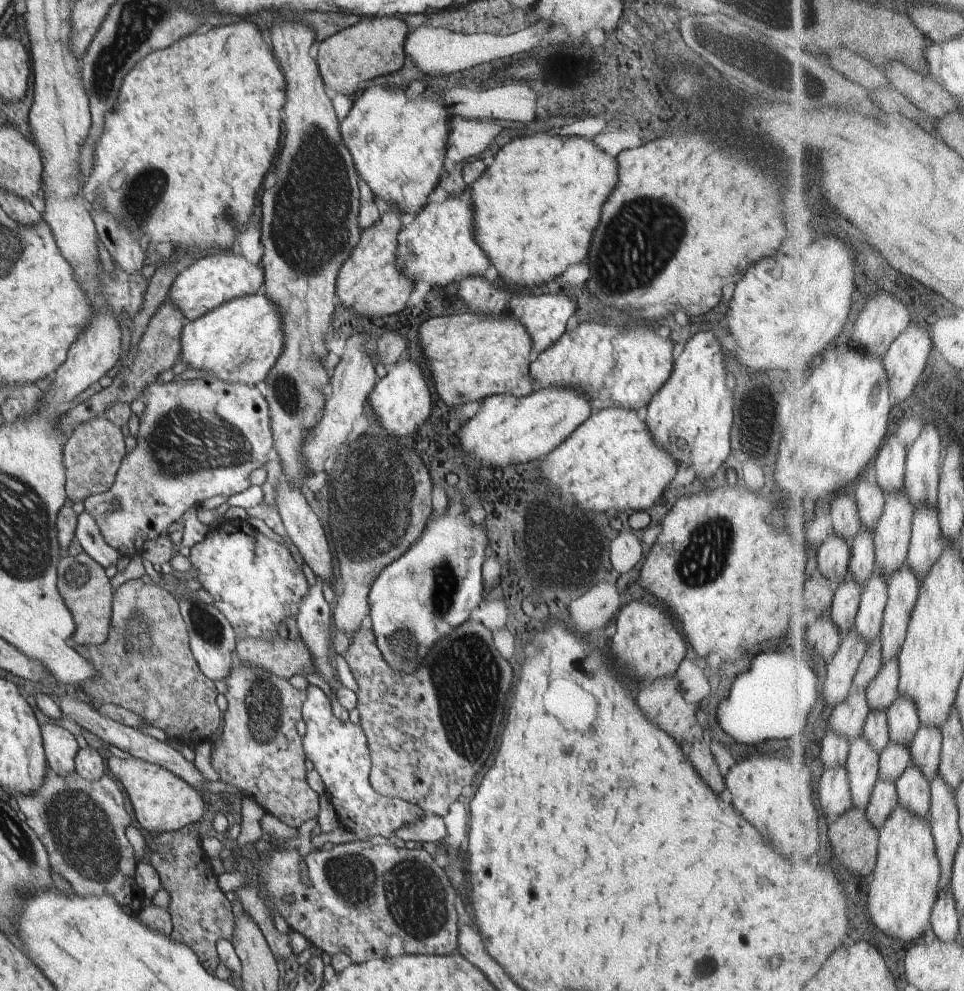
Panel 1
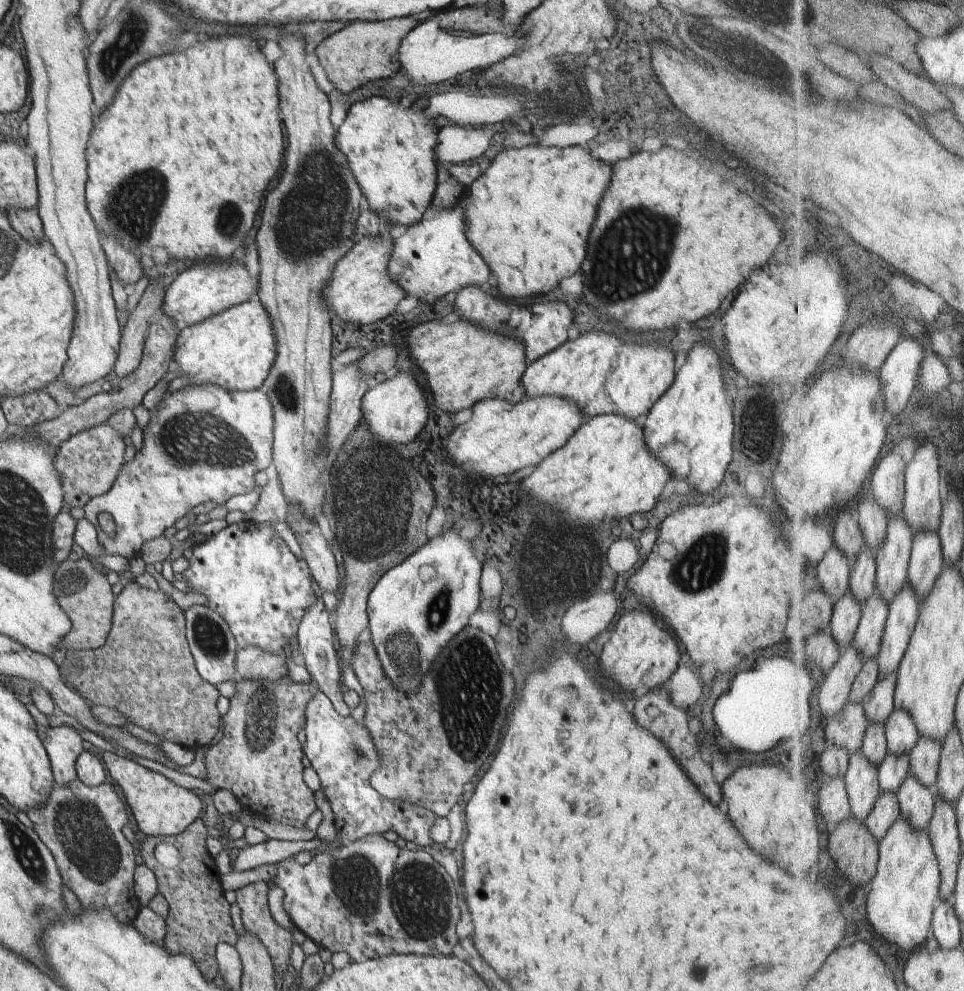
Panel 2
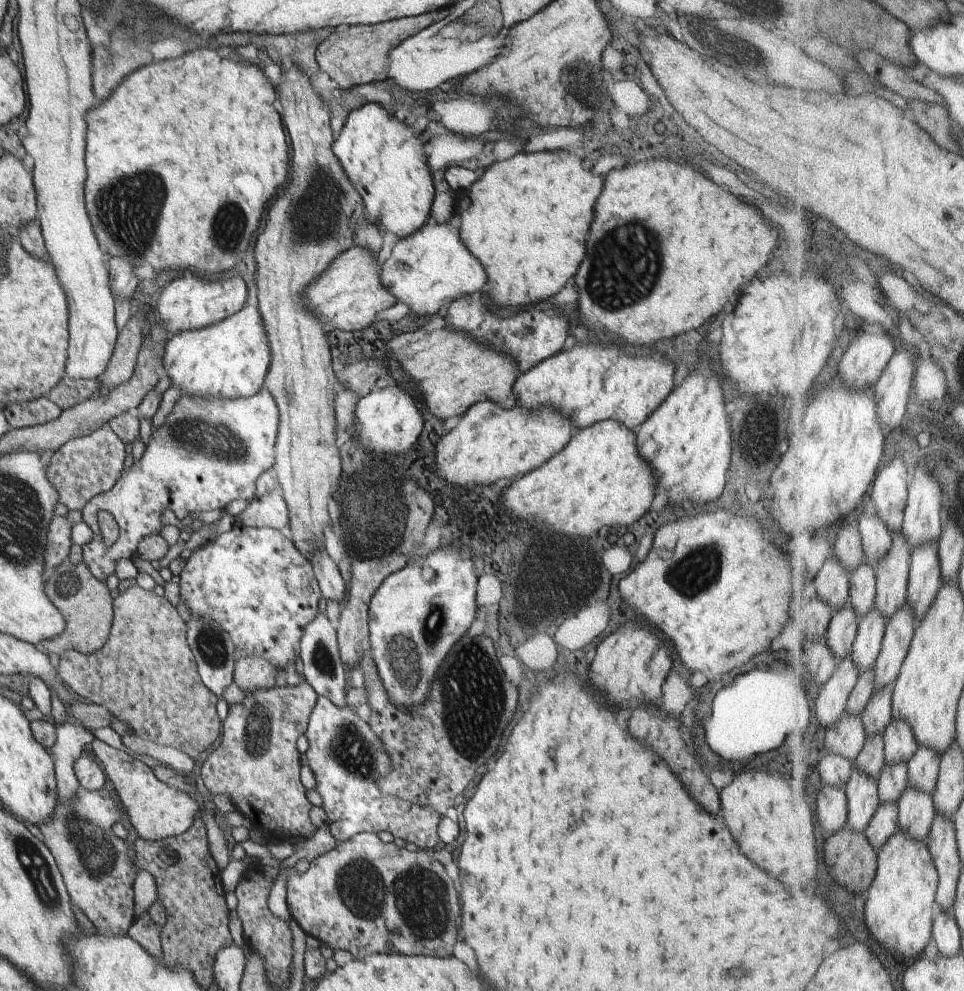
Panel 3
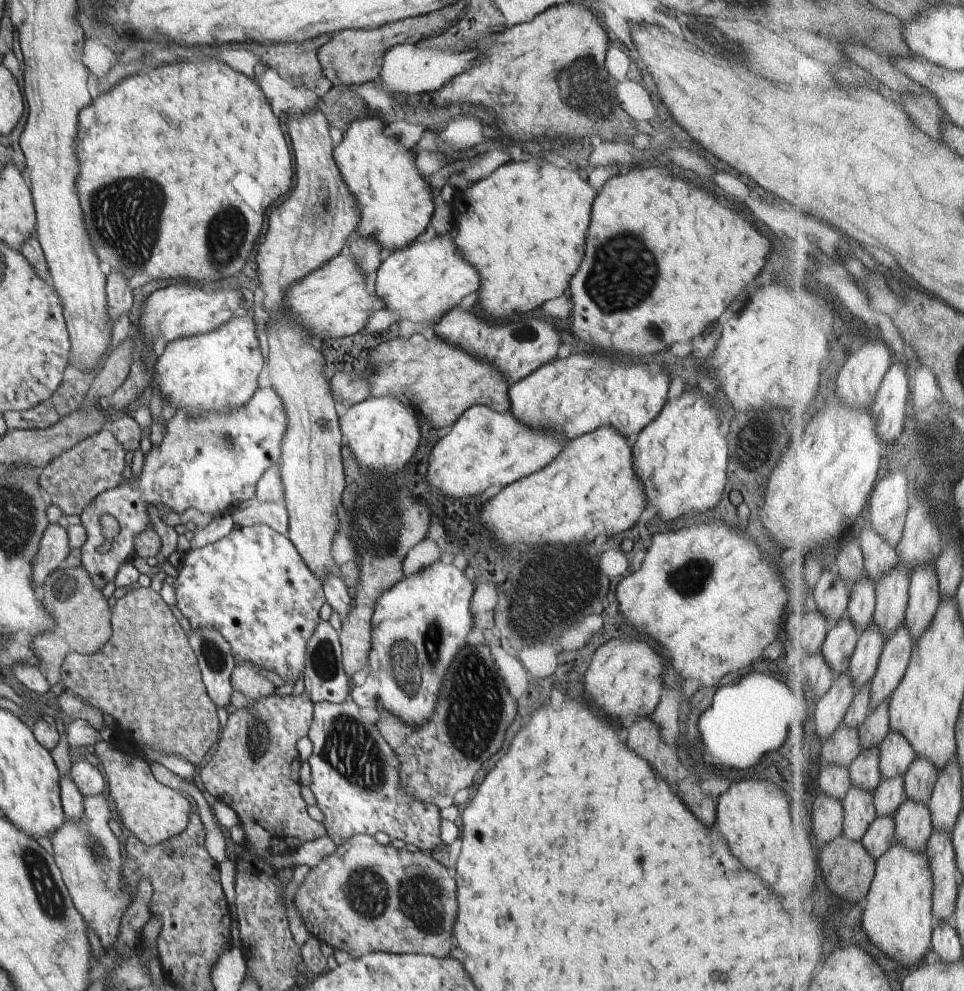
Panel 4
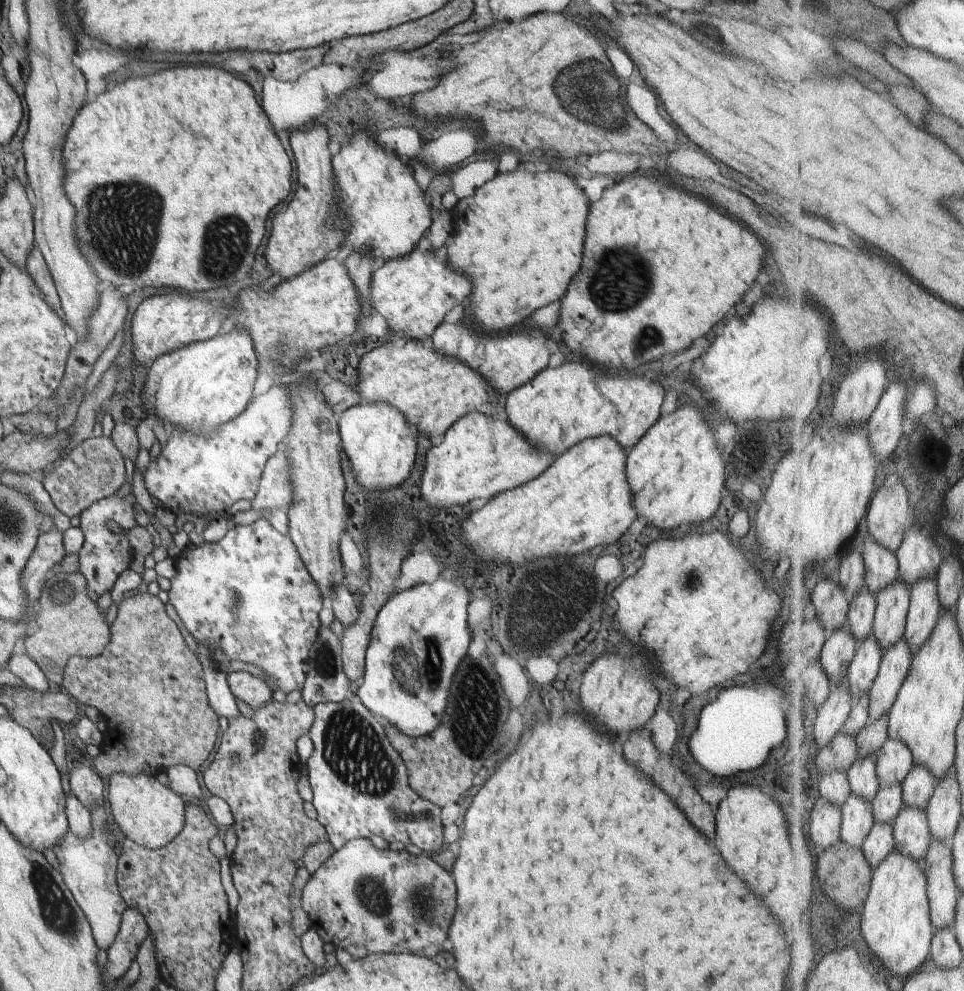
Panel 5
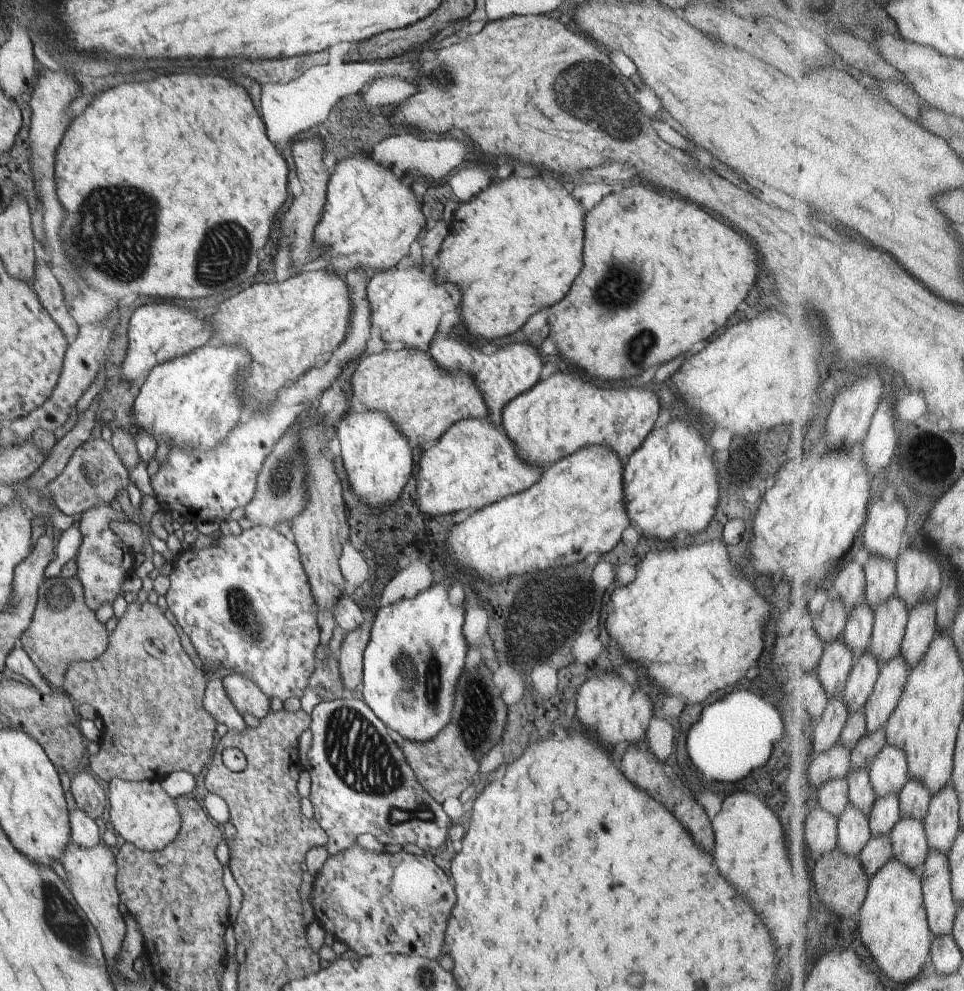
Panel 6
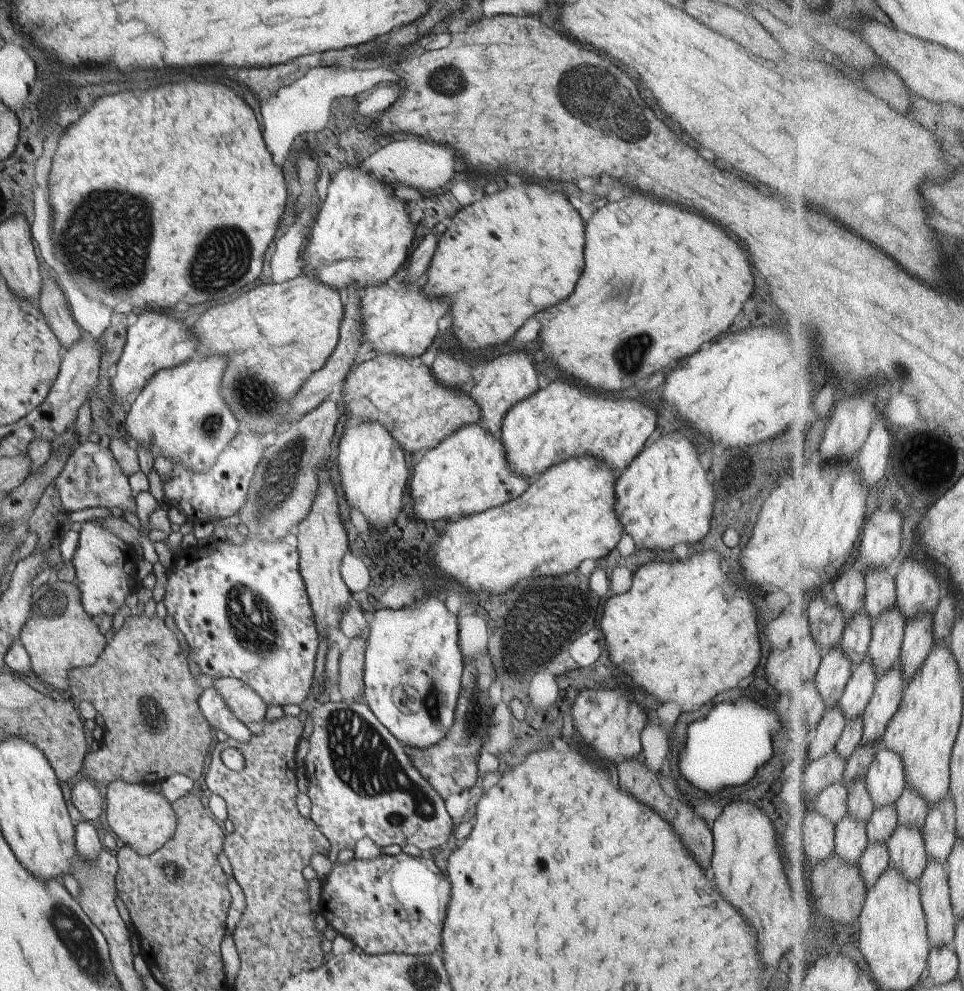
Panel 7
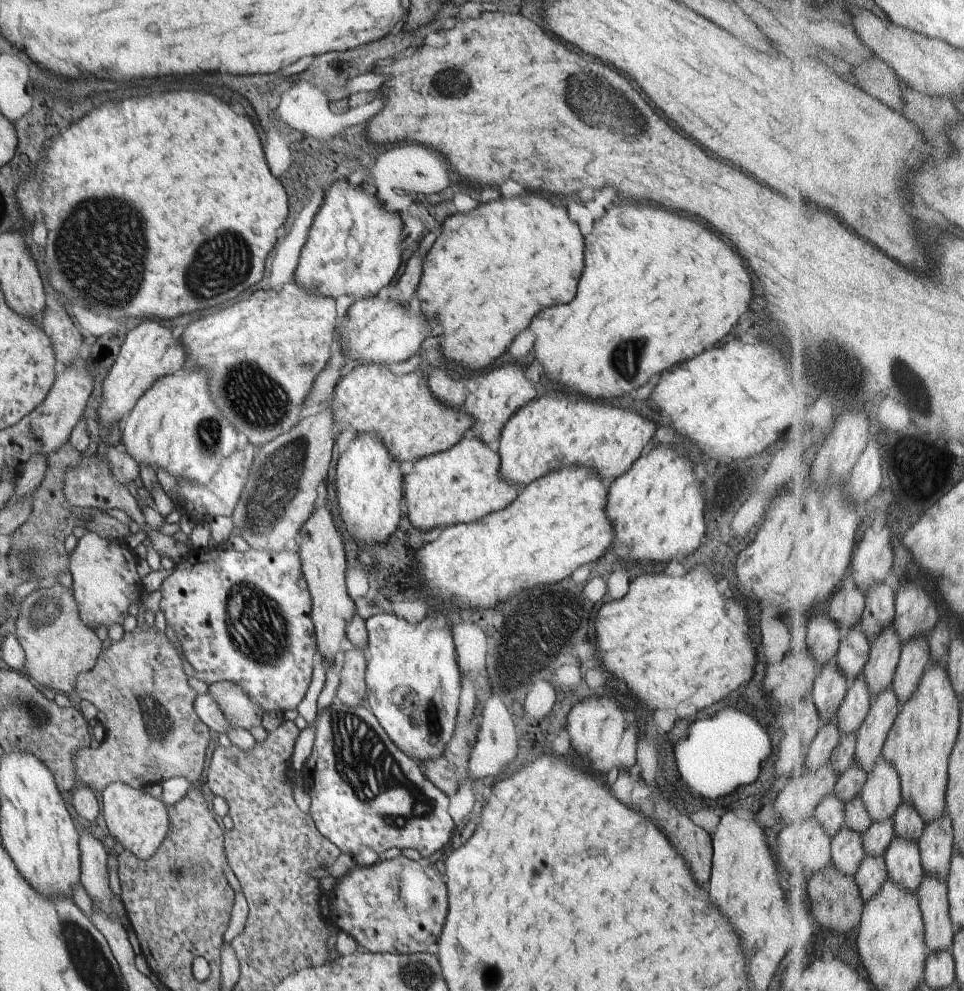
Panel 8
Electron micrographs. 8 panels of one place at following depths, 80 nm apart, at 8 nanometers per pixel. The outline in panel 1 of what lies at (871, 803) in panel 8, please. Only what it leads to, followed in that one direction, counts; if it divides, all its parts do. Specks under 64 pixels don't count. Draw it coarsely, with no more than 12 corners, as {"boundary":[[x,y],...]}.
{"boundary":[[916,702],[888,713],[893,742],[911,746],[923,727]]}

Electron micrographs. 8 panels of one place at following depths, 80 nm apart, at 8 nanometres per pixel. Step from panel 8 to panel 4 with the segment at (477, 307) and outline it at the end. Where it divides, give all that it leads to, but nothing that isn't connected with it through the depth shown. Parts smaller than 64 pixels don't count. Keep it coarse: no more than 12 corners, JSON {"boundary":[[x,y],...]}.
{"boundary":[[550,162],[462,190],[453,243],[513,320],[566,293],[596,192]]}

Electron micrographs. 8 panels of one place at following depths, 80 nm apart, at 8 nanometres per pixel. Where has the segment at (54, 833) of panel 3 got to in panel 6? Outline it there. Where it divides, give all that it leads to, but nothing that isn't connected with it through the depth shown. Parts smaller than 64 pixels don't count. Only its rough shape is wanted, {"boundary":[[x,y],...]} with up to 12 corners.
{"boundary":[[69,845],[66,884],[100,938],[106,963],[126,934],[116,856]]}

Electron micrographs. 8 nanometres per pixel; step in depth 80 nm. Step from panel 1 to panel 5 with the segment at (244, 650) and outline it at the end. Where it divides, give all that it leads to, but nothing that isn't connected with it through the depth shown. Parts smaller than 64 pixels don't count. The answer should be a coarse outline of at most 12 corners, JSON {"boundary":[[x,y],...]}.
{"boundary":[[232,672],[235,698],[254,710],[273,700],[267,682],[248,672]]}

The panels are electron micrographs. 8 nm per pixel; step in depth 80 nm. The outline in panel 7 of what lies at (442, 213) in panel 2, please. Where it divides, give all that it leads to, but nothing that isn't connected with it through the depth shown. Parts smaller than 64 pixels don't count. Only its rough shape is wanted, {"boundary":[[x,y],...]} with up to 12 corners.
{"boundary":[[422,284],[362,292],[362,343],[427,352],[450,312]]}

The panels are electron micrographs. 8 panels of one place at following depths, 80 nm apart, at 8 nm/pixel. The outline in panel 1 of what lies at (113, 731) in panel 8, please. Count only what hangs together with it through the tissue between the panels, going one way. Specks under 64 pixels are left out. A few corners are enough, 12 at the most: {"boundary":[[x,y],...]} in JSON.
{"boundary":[[154,582],[113,591],[97,673],[79,692],[182,745],[208,741],[218,689],[179,603]]}

